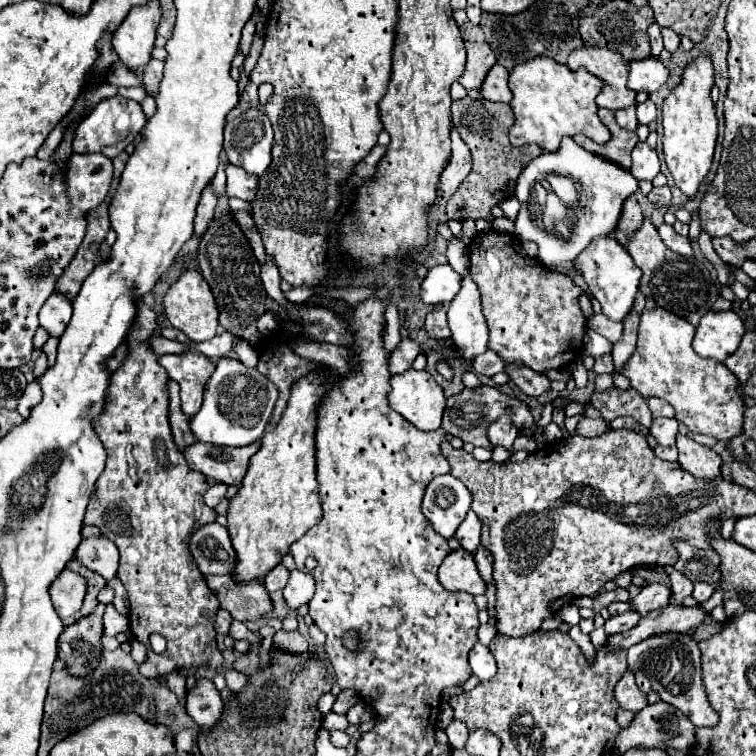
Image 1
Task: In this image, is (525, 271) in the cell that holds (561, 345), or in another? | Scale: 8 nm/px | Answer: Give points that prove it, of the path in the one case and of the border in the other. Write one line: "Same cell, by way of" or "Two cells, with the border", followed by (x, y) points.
Same cell, by way of (563, 324)

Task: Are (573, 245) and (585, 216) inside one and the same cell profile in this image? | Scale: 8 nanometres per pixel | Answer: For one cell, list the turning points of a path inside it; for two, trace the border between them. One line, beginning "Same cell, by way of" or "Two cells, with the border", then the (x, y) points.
Same cell, by way of (583, 232)

